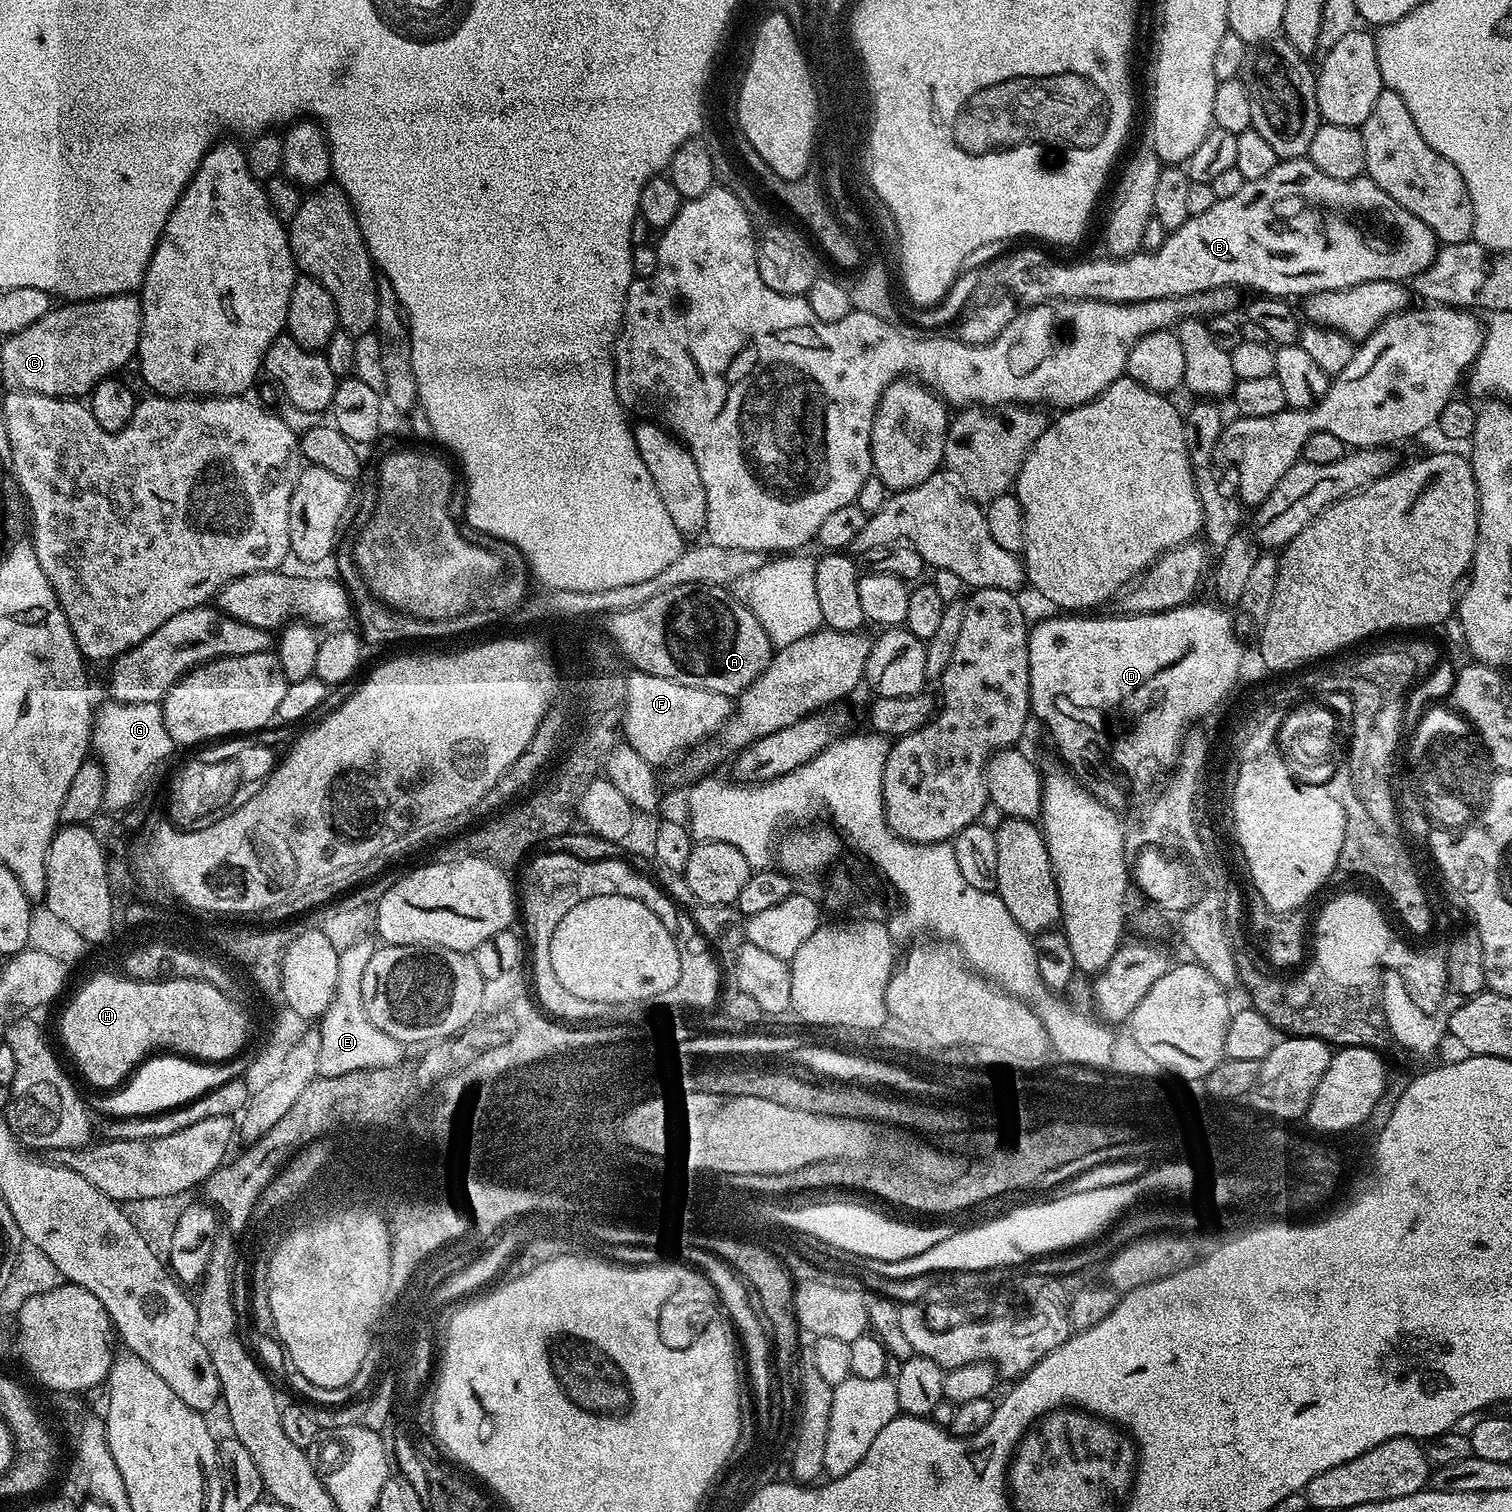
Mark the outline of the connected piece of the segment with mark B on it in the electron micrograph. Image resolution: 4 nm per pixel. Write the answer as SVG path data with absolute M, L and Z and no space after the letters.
M1307 158L1280 160L1274 166L1274 170L1270 170L1270 174L1266 174L1266 178L1246 180L1242 190L1238 190L1238 194L1234 194L1231 198L1226 198L1225 200L1218 200L1214 206L1210 206L1210 210L1206 210L1206 214L1189 216L1182 227L1175 228L1173 232L1168 233L1166 242L1162 242L1162 246L1158 246L1156 252L1141 250L1132 253L1131 256L1107 258L1108 260L1092 260L1089 264L1060 262L1056 268L1035 268L1019 282L1012 285L1008 291L1003 292L1000 297L995 299L995 303L987 304L987 306L982 306L981 308L972 308L959 321L959 324L961 324L958 338L964 344L988 344L994 338L998 338L998 334L1002 330L1006 330L1006 326L1010 326L1010 322L1014 322L1017 314L1025 312L1028 308L1033 308L1035 304L1047 304L1049 300L1101 300L1102 302L1114 302L1115 304L1133 304L1134 302L1150 302L1158 298L1193 296L1199 292L1209 292L1215 288L1235 288L1237 290L1253 288L1256 291L1253 293L1263 294L1268 298L1293 298L1292 296L1303 298L1312 295L1314 292L1342 290L1350 286L1358 286L1362 282L1374 282L1375 280L1408 282L1411 281L1413 276L1417 276L1422 270L1426 270L1426 266L1430 266L1430 262L1434 262L1437 251L1438 241L1430 230L1430 226L1426 226L1426 222L1414 218L1414 214L1410 214L1410 210L1398 206L1398 202L1394 202L1394 198L1390 198L1390 194L1386 194L1386 190L1382 190L1374 181L1369 180L1367 175L1359 176L1353 180L1339 180L1338 178L1329 178L1327 174L1319 172Z

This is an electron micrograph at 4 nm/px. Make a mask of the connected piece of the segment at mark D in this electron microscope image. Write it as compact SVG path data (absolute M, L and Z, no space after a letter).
M1189 602L1172 608L1168 612L1138 612L1135 614L1119 614L1120 616L1100 616L1096 614L1056 614L1041 624L1033 623L1028 633L1028 681L1032 702L1030 712L1044 724L1057 752L1066 762L1065 767L1074 777L1104 804L1113 803L1116 780L1124 780L1128 774L1145 775L1148 769L1156 766L1160 756L1158 747L1162 738L1173 739L1184 723L1184 717L1199 716L1212 705L1225 702L1233 695L1241 665L1241 647L1238 644L1237 625L1232 625L1232 616L1227 607L1219 603L1196 604Z

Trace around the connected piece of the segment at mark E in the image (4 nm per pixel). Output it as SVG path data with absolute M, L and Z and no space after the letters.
M360 938L340 951L338 986L334 998L318 1022L320 1033L318 1072L319 1077L338 1077L362 1069L394 1067L403 1063L405 1045L379 1030L366 1013L362 1001L362 977L366 964L373 957L376 946L368 938Z

